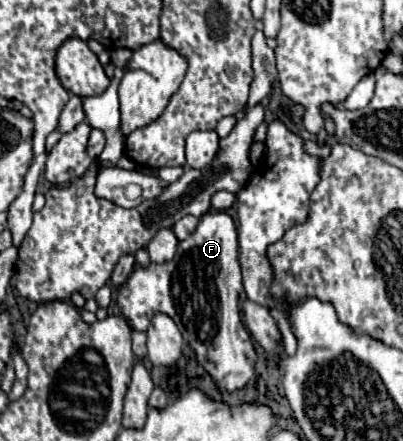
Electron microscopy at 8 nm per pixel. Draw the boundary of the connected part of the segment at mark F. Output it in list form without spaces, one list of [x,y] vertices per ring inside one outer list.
[[[207,211],[193,235],[179,243],[175,259],[149,267],[135,267],[119,287],[121,315],[135,331],[147,331],[155,313],[167,313],[193,347],[197,361],[217,381],[219,389],[235,391],[247,385],[255,373],[255,349],[241,321],[239,309],[241,267],[237,229],[227,211]]]

